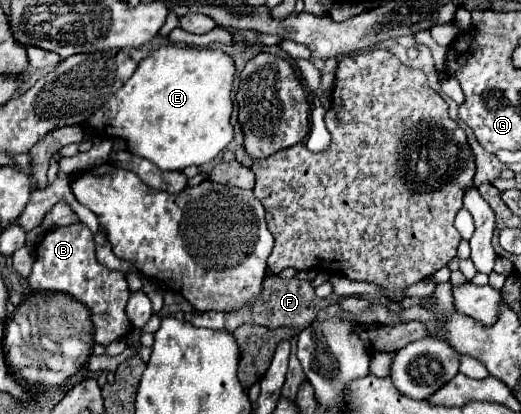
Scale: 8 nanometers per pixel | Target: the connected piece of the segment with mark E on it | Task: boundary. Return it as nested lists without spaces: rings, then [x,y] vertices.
[[[163,45],[139,61],[131,79],[87,119],[87,125],[125,139],[133,155],[153,161],[163,171],[211,163],[233,139],[233,75],[233,59],[223,51]]]

